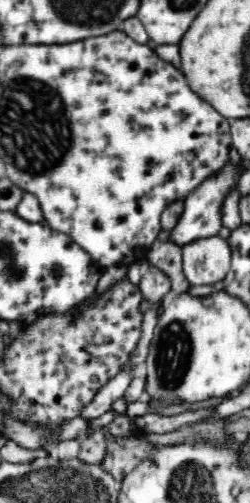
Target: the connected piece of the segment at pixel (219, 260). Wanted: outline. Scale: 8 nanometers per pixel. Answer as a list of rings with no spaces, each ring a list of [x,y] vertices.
[[[219,235],[196,239],[181,249],[182,272],[190,285],[213,285],[229,272],[232,249]]]

